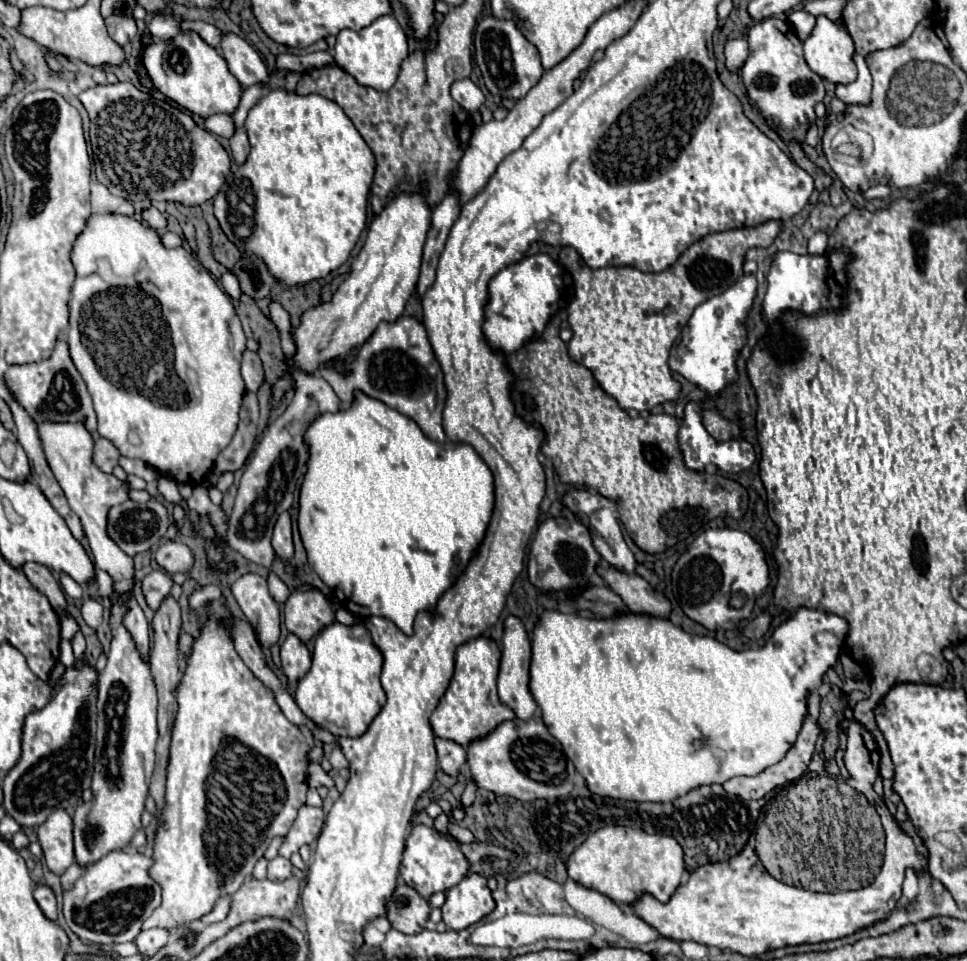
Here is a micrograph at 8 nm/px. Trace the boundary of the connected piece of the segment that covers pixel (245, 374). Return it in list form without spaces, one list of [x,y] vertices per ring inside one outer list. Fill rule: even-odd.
[[[246,350],[244,358],[242,358],[242,378],[246,382],[246,388],[250,392],[258,392],[260,384],[264,382],[264,368],[262,368],[262,360],[256,352]]]

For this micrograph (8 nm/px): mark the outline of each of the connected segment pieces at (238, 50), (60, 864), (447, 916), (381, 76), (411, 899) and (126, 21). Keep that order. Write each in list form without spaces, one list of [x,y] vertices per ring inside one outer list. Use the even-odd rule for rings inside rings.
[[[222,32],[220,54],[228,62],[230,72],[236,76],[236,80],[242,86],[254,86],[258,82],[270,82],[270,74],[260,58],[260,54],[238,34],[234,32]]]
[[[56,810],[48,820],[38,828],[38,842],[44,852],[44,860],[50,872],[56,876],[74,864],[74,846],[72,846],[72,818],[66,810]]]
[[[468,874],[460,884],[446,892],[446,904],[442,906],[442,920],[450,930],[464,930],[496,908],[496,902],[486,886],[486,878],[480,874]]]
[[[380,16],[370,26],[362,30],[342,30],[336,36],[334,60],[340,68],[352,74],[362,86],[372,86],[374,90],[390,90],[400,72],[402,60],[408,56],[406,34],[394,16]]]
[[[398,884],[392,898],[388,920],[392,926],[404,934],[418,934],[424,930],[430,914],[428,902],[410,886]]]
[[[116,14],[108,16],[108,34],[110,34],[110,38],[112,38],[116,44],[120,44],[120,46],[128,44],[128,42],[136,36],[136,32],[138,32],[138,30],[136,30],[134,18],[116,16]]]

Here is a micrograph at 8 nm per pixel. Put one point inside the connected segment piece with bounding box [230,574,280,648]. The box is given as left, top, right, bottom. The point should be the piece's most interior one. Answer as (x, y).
(251, 592)

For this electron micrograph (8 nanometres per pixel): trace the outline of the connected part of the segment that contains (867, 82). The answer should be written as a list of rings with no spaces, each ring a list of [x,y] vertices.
[[[854,54],[858,76],[852,84],[836,84],[836,98],[844,104],[870,104],[870,90],[872,90],[872,76],[864,62],[864,56]]]

